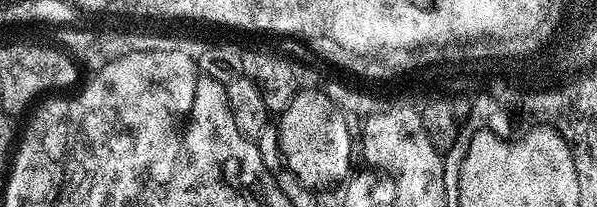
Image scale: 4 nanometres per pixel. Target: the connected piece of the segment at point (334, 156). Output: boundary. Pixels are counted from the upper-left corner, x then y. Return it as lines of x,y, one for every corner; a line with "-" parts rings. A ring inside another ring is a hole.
322,89
299,90
293,101
289,101
289,109
282,111
278,119
279,150
283,153
284,164
304,187
331,187
334,183
342,184
348,178
352,170
349,119

